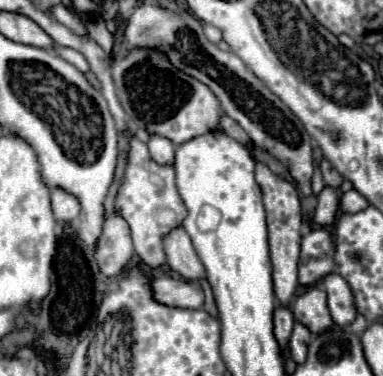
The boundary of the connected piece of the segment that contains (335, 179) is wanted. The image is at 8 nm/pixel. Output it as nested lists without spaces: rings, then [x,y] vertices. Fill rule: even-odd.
[[[321,159],[319,167],[321,167],[321,173],[323,173],[325,185],[331,185],[331,187],[339,187],[339,185],[343,183],[343,175],[341,175],[339,171],[335,171],[327,159]]]

